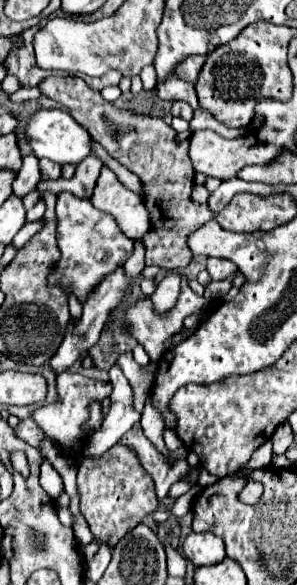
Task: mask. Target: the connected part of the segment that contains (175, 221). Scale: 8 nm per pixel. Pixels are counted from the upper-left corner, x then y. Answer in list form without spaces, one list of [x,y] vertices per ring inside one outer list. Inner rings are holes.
[[[52,75],[46,77],[38,87],[46,97],[64,105],[70,115],[90,133],[90,137],[96,139],[118,163],[142,179],[144,203],[150,211],[152,223],[152,229],[142,239],[146,245],[146,265],[184,269],[192,259],[186,237],[206,221],[214,219],[214,213],[208,209],[208,205],[196,205],[190,201],[190,191],[194,187],[194,167],[188,155],[188,139],[176,143],[176,131],[162,119],[134,115],[114,107],[112,103],[104,101],[98,91],[90,89],[80,77]],[[154,209],[158,209],[160,219],[154,219]]]

